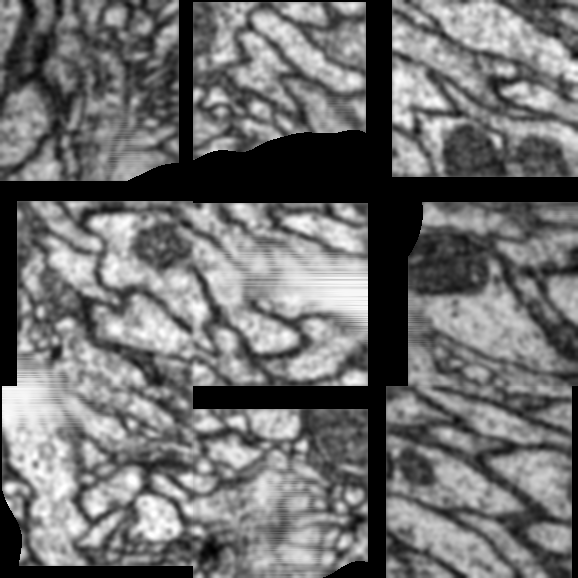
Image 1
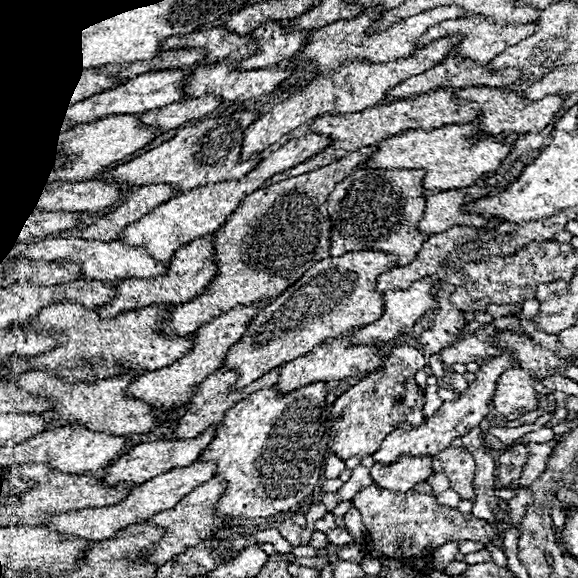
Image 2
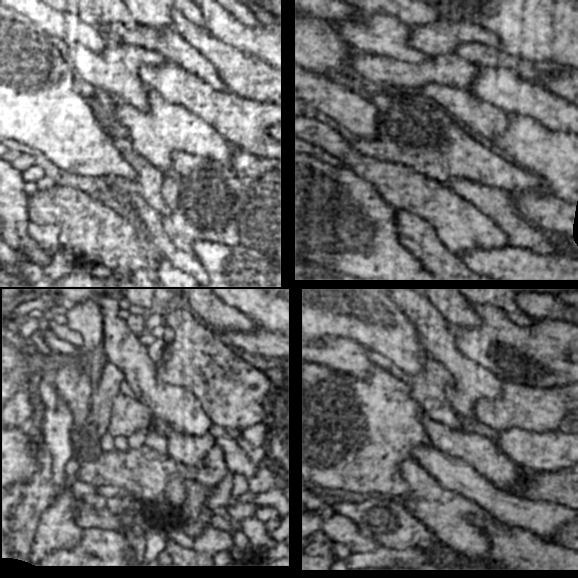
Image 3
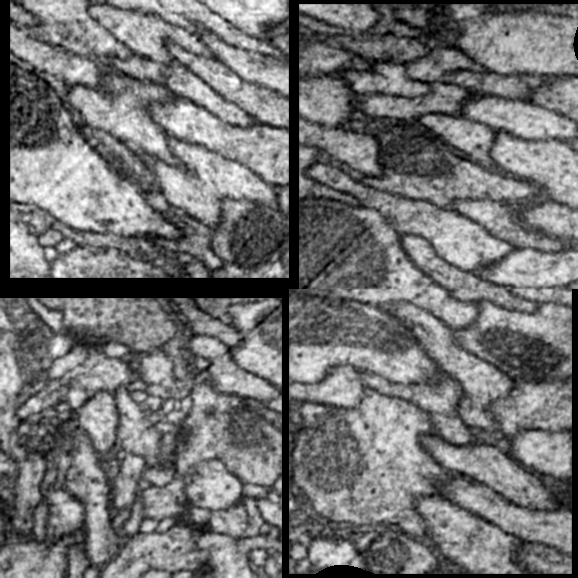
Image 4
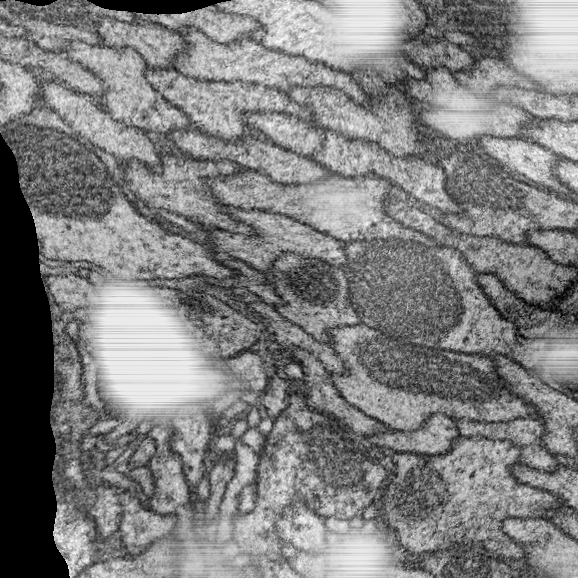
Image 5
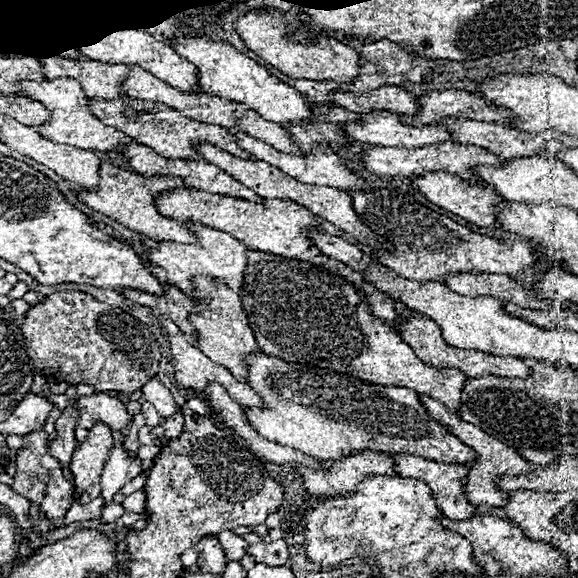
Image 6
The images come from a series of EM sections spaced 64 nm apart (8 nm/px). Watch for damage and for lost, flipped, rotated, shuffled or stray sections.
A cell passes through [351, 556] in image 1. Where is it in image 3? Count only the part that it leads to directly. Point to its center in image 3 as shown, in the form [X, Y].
[319, 545]

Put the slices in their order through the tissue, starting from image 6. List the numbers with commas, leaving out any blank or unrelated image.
6, 5, 4, 3, 2, 1

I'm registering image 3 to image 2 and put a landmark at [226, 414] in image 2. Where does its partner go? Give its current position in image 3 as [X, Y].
[405, 389]

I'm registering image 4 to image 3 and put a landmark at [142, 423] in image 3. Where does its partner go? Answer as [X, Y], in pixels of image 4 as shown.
[169, 504]

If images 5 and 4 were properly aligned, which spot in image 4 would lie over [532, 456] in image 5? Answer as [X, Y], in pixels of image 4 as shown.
[461, 433]

